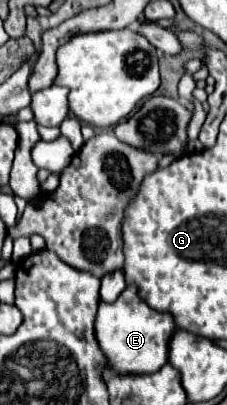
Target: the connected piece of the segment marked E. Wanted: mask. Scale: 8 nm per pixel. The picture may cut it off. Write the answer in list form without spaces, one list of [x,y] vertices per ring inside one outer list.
[[[134,284],[114,302],[100,302],[96,318],[96,336],[102,352],[106,354],[112,370],[118,374],[152,374],[168,362],[168,340],[176,332],[176,324],[170,314],[150,308],[140,296]]]

